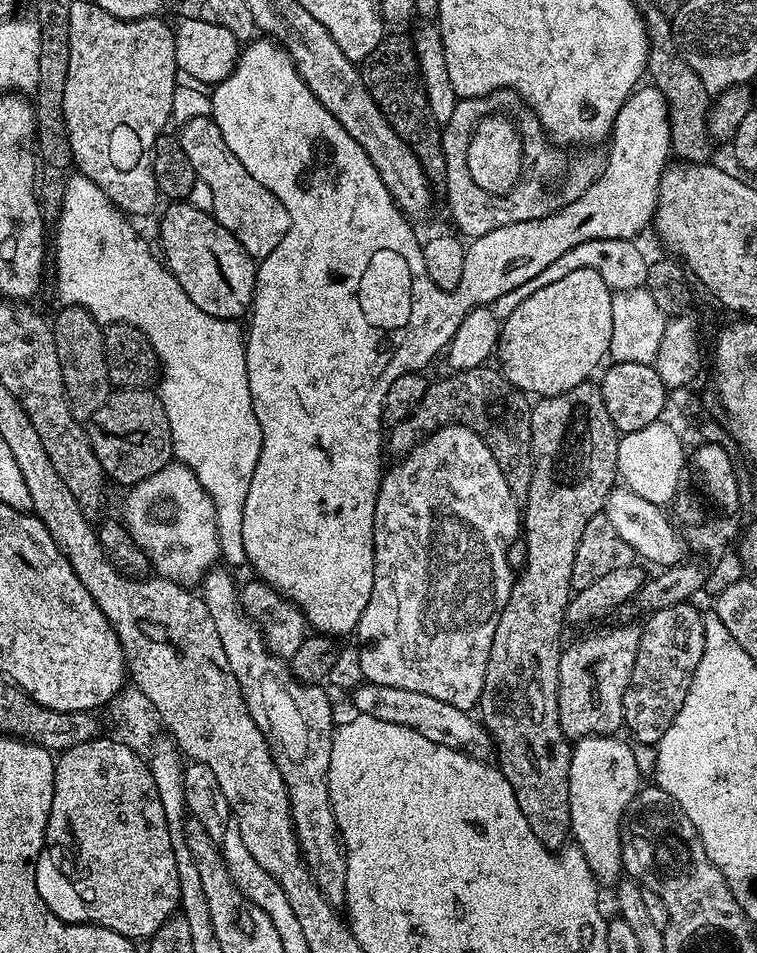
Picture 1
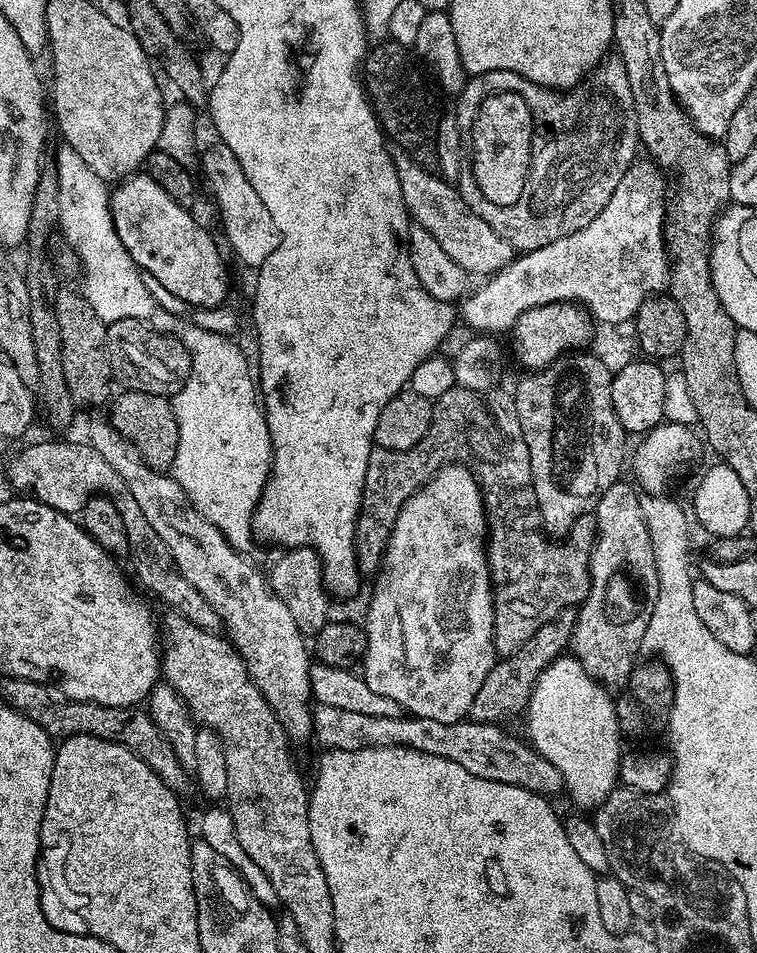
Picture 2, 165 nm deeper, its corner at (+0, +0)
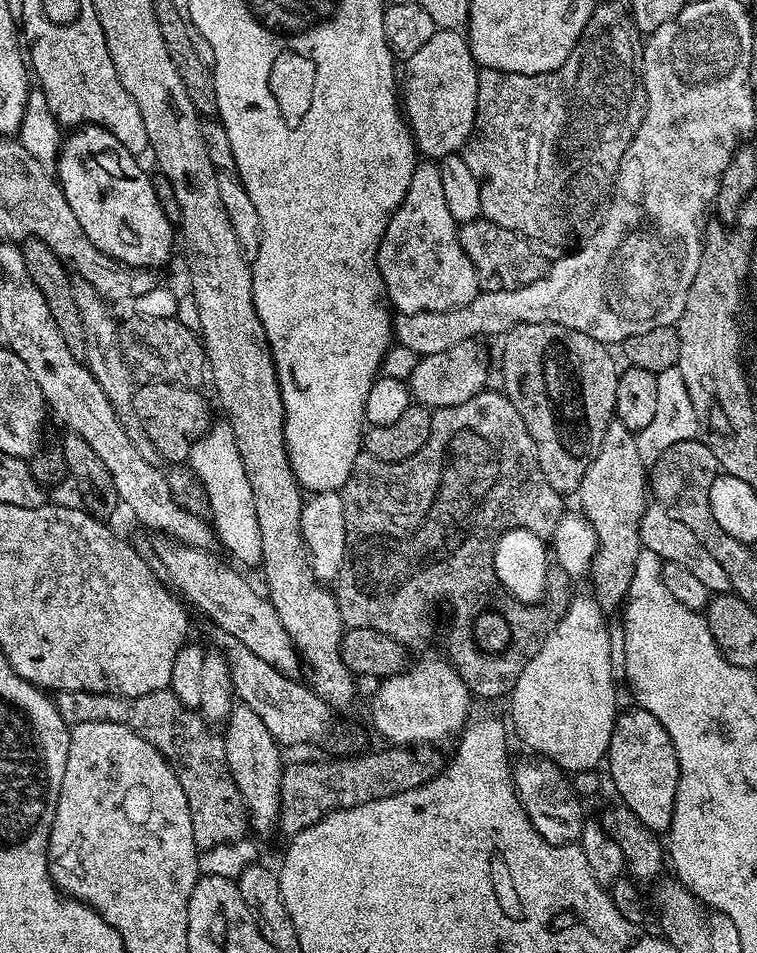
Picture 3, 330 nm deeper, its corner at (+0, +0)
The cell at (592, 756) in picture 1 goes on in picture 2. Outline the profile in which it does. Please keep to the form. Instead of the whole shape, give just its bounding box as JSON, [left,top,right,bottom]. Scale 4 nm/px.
[526,654,622,810]

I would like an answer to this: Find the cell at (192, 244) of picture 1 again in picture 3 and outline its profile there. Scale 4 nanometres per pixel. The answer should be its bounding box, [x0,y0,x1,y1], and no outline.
[54,124,174,270]

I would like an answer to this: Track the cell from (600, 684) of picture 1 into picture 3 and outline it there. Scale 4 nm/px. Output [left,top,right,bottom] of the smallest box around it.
[578,422,646,613]

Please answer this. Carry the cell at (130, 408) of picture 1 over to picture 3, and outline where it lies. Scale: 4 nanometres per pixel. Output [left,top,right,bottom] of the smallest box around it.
[131,382,214,466]

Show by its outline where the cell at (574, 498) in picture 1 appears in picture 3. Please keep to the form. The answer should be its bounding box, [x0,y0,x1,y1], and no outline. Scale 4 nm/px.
[500,322,618,493]

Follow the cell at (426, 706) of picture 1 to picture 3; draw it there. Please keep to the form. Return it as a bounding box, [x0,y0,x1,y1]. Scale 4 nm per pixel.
[156,538,302,676]

